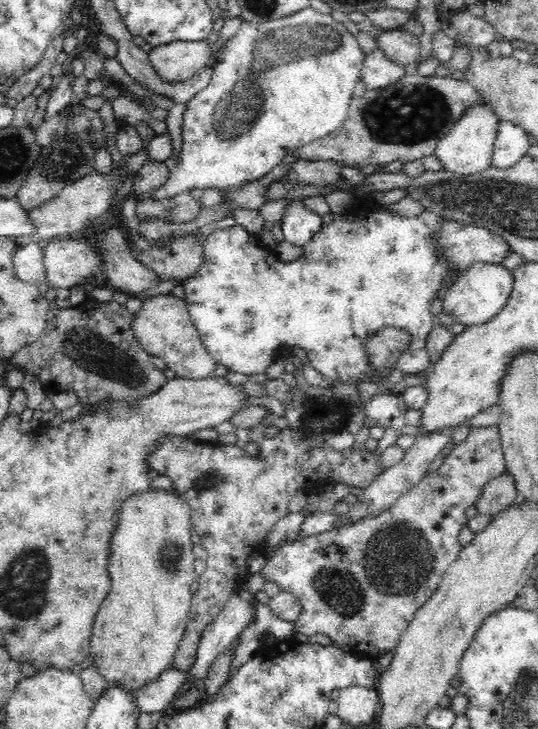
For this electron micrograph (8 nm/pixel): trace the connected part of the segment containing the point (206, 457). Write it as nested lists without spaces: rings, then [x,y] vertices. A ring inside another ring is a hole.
[[[313,400],[307,402],[307,409],[306,413],[303,415],[303,420],[300,422],[300,426],[296,429],[292,429],[290,425],[290,419],[288,417],[278,417],[276,414],[269,412],[269,415],[262,419],[259,422],[259,425],[253,426],[250,431],[250,439],[253,440],[257,444],[258,454],[256,456],[249,456],[247,451],[244,451],[242,447],[238,445],[224,445],[221,443],[211,444],[211,443],[200,443],[196,441],[192,441],[188,439],[188,437],[178,437],[178,436],[168,436],[164,438],[164,440],[160,440],[158,442],[158,446],[156,446],[156,450],[154,452],[150,452],[150,457],[148,458],[148,465],[149,468],[152,469],[153,475],[159,474],[164,475],[171,479],[173,482],[173,488],[175,492],[185,500],[191,508],[191,526],[196,530],[201,538],[201,545],[207,550],[207,567],[205,571],[198,577],[199,587],[197,591],[193,594],[192,600],[192,607],[189,613],[189,619],[187,624],[186,632],[180,641],[180,646],[176,651],[176,656],[174,658],[173,666],[176,667],[178,670],[181,670],[185,675],[192,670],[192,666],[196,664],[196,650],[198,650],[198,644],[200,644],[200,638],[202,636],[202,632],[204,632],[204,628],[208,626],[218,614],[221,613],[223,607],[227,604],[229,598],[232,596],[232,593],[235,592],[236,588],[241,587],[241,583],[243,580],[248,576],[248,569],[247,569],[247,562],[252,554],[256,552],[261,552],[261,544],[264,538],[266,538],[267,532],[271,531],[274,528],[274,524],[280,520],[280,518],[284,518],[287,514],[289,514],[289,504],[291,501],[292,496],[298,492],[298,490],[304,490],[308,495],[311,493],[315,493],[316,491],[316,484],[318,482],[327,482],[327,484],[332,484],[332,486],[336,484],[347,484],[348,486],[358,486],[358,488],[366,488],[370,486],[370,483],[373,480],[383,474],[387,469],[382,466],[382,461],[385,459],[383,454],[378,456],[378,454],[372,453],[372,451],[368,451],[365,446],[360,447],[359,449],[353,449],[352,447],[348,447],[342,450],[332,449],[332,447],[322,447],[320,445],[314,445],[312,443],[312,438],[318,438],[320,434],[324,434],[324,432],[340,432],[345,428],[345,417],[346,410],[354,410],[354,408],[347,409],[346,407],[340,406],[335,402],[328,402],[328,400]],[[268,427],[278,427],[278,434],[274,436],[274,438],[268,438],[266,436],[265,430]]]

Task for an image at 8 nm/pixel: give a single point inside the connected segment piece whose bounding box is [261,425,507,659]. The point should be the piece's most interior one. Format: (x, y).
(361, 584)

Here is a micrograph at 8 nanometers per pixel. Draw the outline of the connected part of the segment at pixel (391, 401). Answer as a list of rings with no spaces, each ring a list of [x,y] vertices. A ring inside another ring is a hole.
[[[380,394],[373,396],[372,399],[362,403],[362,411],[365,416],[375,420],[375,423],[383,427],[399,430],[405,426],[404,411],[398,407],[398,395]]]

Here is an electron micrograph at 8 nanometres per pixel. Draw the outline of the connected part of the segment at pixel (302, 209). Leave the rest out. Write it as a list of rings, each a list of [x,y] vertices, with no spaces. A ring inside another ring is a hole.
[[[292,201],[281,220],[286,241],[294,246],[305,246],[320,230],[322,217],[306,208],[302,201]]]

